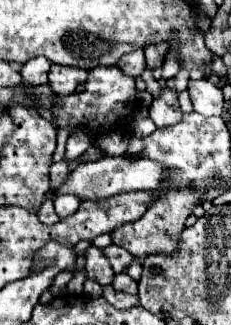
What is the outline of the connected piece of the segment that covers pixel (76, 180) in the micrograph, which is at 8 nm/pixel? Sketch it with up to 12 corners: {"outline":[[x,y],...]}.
{"outline":[[146,157],[78,165],[56,191],[108,199],[156,189],[166,167]]}

